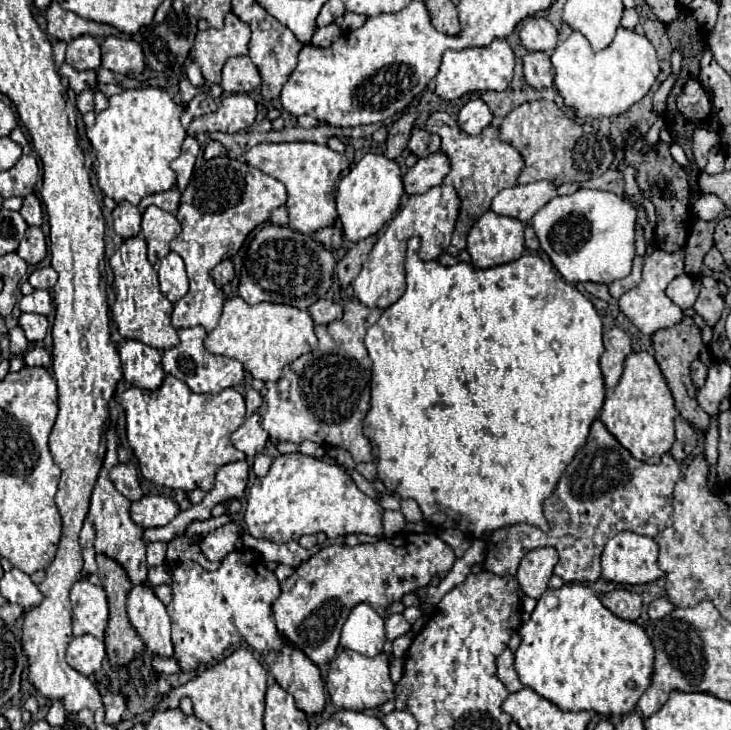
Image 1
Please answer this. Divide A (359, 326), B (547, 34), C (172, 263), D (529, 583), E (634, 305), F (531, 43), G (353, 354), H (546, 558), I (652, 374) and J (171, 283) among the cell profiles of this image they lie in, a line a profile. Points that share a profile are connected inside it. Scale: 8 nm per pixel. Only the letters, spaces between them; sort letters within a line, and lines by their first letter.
A G
B F
C J
D H
E
I

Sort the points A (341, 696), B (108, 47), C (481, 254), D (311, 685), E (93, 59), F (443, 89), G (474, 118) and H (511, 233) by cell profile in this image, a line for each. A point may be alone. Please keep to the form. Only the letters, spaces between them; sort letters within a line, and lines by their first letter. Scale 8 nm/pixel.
A
B
C H
D
E
F
G

